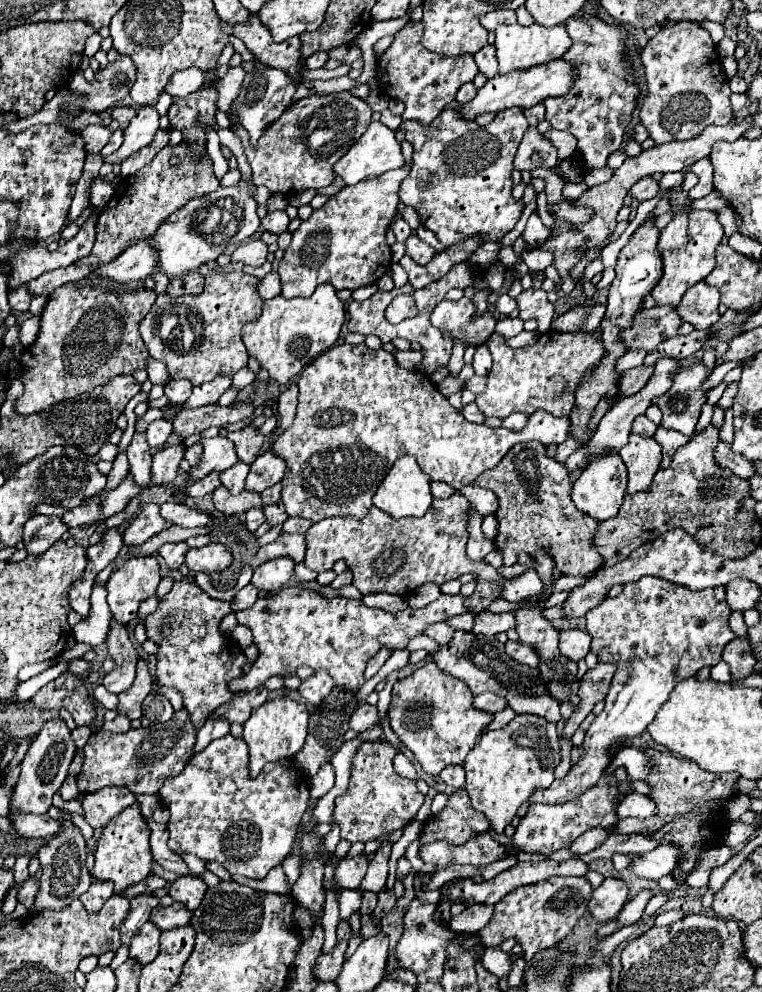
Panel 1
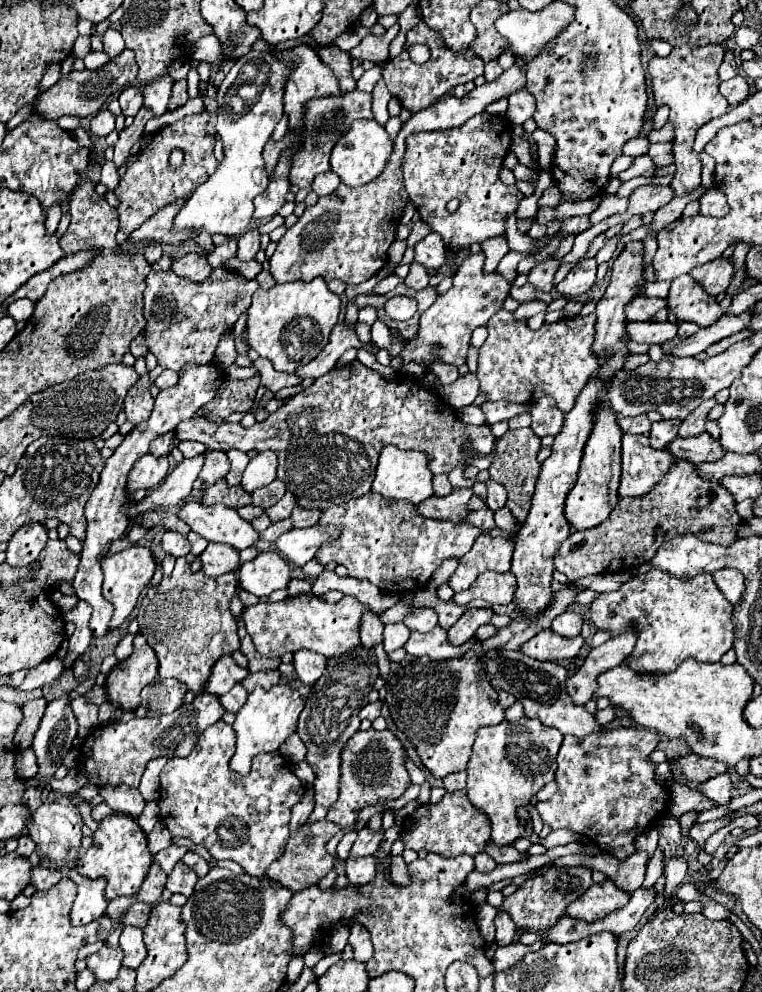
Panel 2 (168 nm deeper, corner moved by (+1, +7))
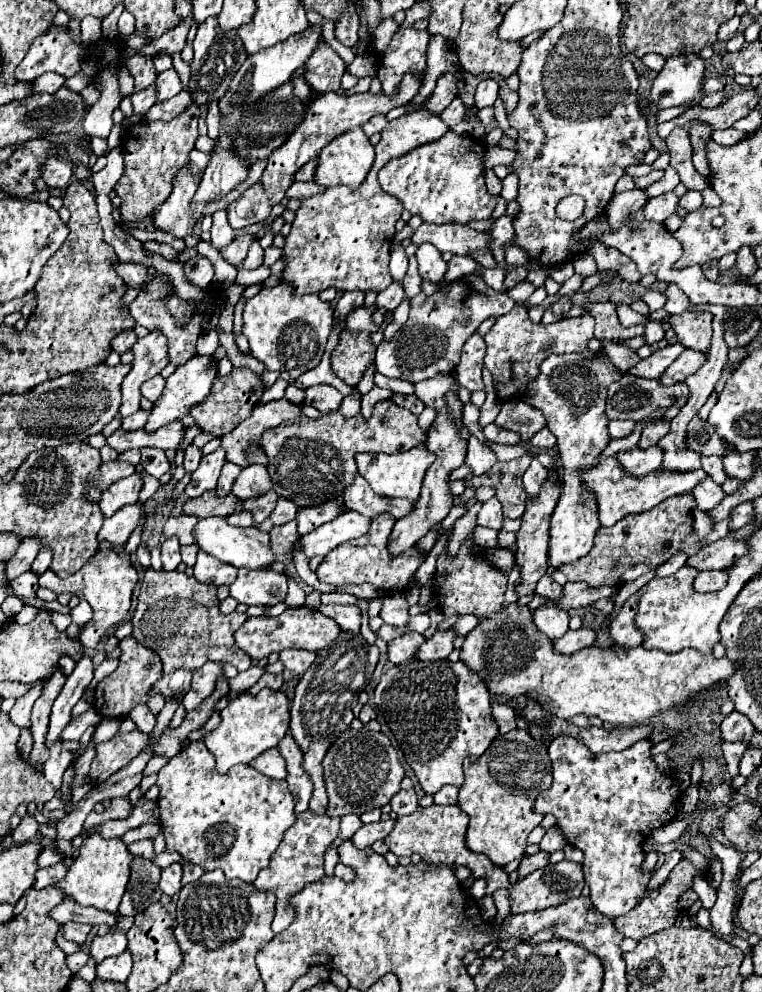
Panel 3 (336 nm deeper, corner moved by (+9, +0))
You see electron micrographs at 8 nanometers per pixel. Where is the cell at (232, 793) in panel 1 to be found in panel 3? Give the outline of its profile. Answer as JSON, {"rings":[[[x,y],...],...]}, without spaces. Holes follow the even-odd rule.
{"rings":[[[203,740],[189,742],[189,746],[171,758],[161,770],[157,778],[157,786],[161,788],[159,794],[159,820],[165,824],[165,842],[167,852],[177,852],[185,862],[199,864],[205,872],[221,868],[227,878],[239,878],[243,882],[255,882],[259,870],[269,864],[271,854],[281,844],[281,838],[289,826],[295,822],[293,812],[293,796],[287,788],[285,780],[273,780],[257,772],[255,768],[241,764],[233,766],[229,774],[219,774],[215,770],[215,758],[203,746]]]}

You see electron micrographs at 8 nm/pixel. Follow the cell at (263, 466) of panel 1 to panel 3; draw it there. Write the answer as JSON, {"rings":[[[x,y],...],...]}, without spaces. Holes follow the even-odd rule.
{"rings":[[[251,464],[241,470],[231,492],[239,500],[247,500],[247,498],[257,498],[269,490],[271,490],[271,478],[267,474],[267,468],[261,464]]]}

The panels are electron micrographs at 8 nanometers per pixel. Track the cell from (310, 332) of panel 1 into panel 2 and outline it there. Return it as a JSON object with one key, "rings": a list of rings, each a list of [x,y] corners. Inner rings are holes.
{"rings":[[[317,277],[309,283],[285,283],[285,285],[275,285],[271,289],[257,289],[253,295],[253,303],[247,311],[247,343],[265,359],[269,359],[273,363],[273,367],[277,371],[285,371],[285,373],[293,373],[297,367],[309,363],[329,341],[329,335],[337,323],[339,317],[339,309],[341,309],[341,299],[339,295],[331,293],[327,283]]]}

